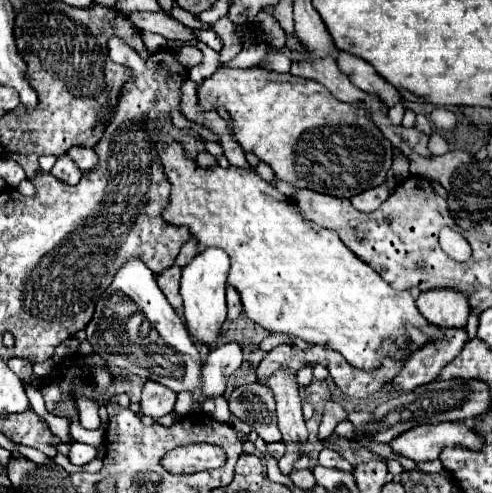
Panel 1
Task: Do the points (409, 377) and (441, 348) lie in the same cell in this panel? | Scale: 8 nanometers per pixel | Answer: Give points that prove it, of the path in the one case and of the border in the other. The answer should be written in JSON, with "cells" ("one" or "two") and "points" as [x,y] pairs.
{"cells":"one","points":[[429,376]]}

